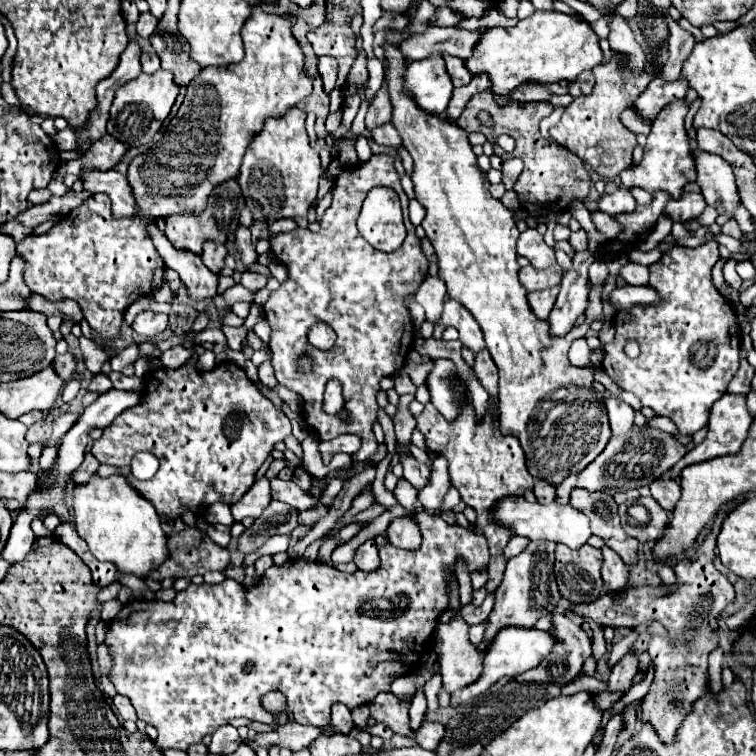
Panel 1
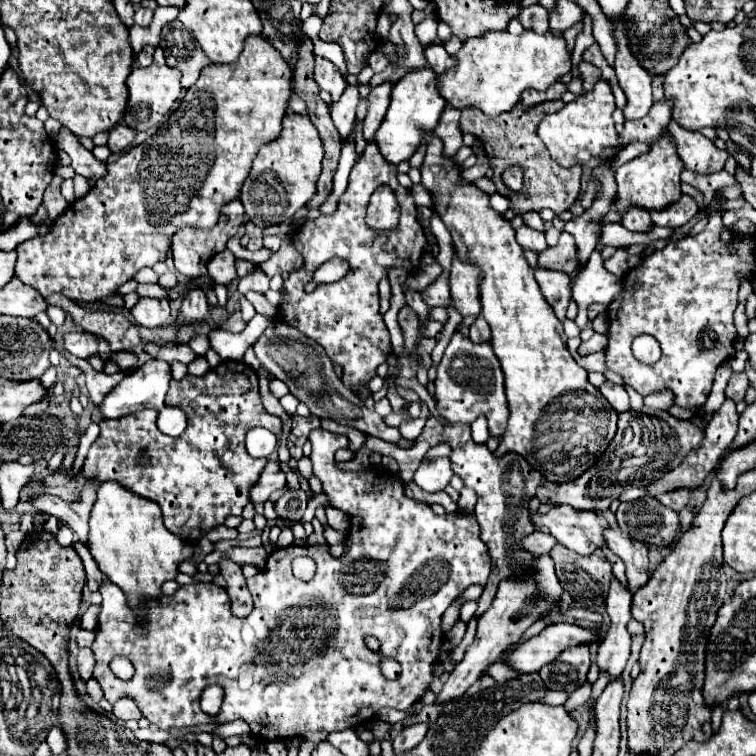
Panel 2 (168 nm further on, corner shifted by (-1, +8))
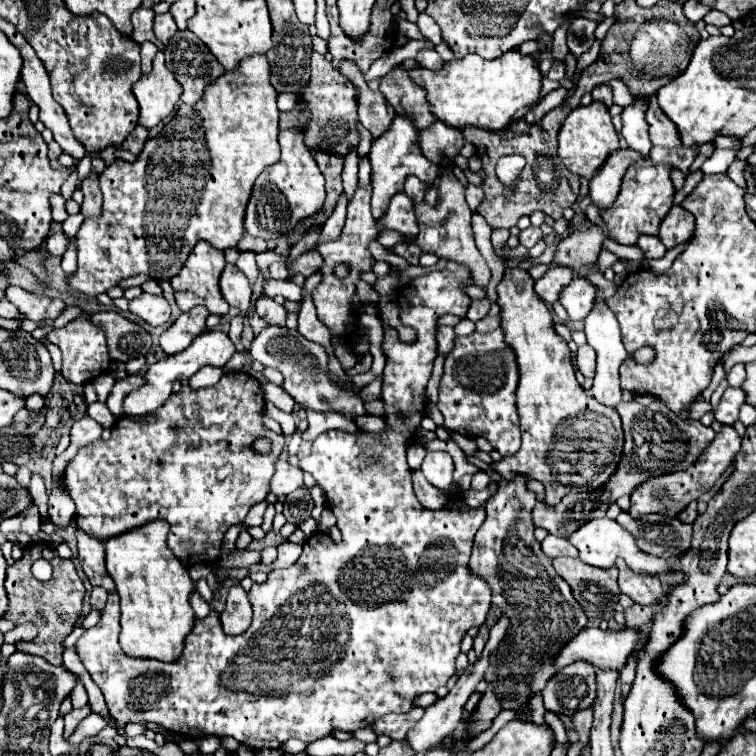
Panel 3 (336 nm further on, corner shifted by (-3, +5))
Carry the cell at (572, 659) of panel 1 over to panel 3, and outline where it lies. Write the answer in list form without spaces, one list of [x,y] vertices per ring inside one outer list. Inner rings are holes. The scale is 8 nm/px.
[[[575,661],[557,671],[543,689],[545,709],[573,715],[591,707],[595,699],[595,671],[597,667],[587,661]]]

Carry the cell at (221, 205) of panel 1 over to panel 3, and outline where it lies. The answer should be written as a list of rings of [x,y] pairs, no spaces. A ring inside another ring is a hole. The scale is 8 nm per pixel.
[[[199,241],[185,265],[181,267],[181,271],[171,279],[171,285],[175,289],[175,299],[181,307],[181,311],[187,311],[187,309],[193,309],[195,305],[205,305],[211,313],[217,313],[217,315],[227,315],[229,311],[229,305],[227,301],[221,297],[221,291],[219,291],[219,277],[221,277],[221,271],[225,267],[225,255],[221,249],[215,249],[211,247],[207,241]]]

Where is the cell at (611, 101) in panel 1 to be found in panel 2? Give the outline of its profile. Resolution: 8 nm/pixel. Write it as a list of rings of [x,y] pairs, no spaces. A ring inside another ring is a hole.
[[[599,80],[595,90],[577,96],[577,100],[565,104],[565,108],[559,110],[557,114],[545,116],[539,124],[539,136],[549,148],[555,162],[561,164],[563,168],[571,168],[575,164],[595,168],[611,156],[613,146],[617,144],[619,138],[611,118],[613,110],[615,110],[615,98],[611,94],[611,88],[605,80]]]

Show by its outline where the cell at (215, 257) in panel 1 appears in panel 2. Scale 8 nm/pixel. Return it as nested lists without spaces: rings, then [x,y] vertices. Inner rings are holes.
[[[229,250],[211,258],[207,268],[209,268],[209,278],[213,280],[213,284],[223,284],[227,288],[233,286],[237,274],[235,274],[235,256]]]

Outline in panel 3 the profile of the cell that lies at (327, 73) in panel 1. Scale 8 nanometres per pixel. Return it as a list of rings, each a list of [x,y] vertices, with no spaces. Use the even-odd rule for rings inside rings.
[[[313,53],[311,57],[311,83],[305,89],[303,97],[309,101],[313,111],[313,121],[305,129],[305,141],[309,149],[325,147],[331,153],[345,155],[351,145],[357,145],[357,103],[355,103],[355,89],[351,81],[341,75],[323,55]]]

